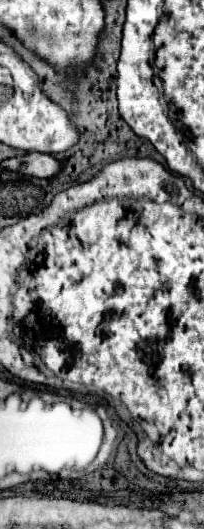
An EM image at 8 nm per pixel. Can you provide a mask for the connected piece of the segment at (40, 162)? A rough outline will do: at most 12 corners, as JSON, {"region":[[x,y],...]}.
{"region":[[25,154],[21,172],[53,178],[63,168],[49,154]]}

